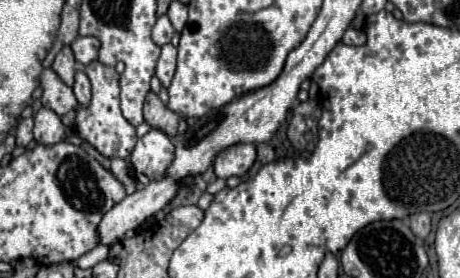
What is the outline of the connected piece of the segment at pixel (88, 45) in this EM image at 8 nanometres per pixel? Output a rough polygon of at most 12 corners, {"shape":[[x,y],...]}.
{"shape":[[79,36],[73,54],[81,64],[97,60],[99,40]]}

